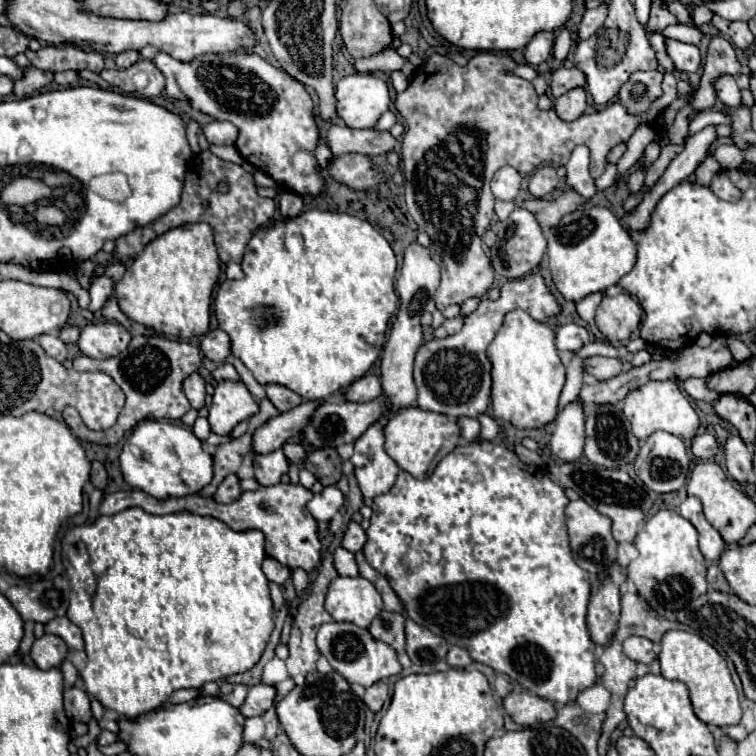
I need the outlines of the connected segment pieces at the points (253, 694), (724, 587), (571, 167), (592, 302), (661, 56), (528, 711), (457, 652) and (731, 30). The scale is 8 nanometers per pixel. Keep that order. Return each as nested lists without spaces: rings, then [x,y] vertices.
[[[256,684],[250,688],[246,702],[240,706],[240,712],[250,718],[250,716],[262,716],[268,708],[274,706],[274,696],[276,690],[272,686],[266,684]]]
[[[716,564],[708,566],[708,584],[710,584],[712,590],[720,590],[724,594],[732,592],[730,586],[728,586],[728,582],[726,582],[726,578],[724,578],[724,574],[722,574],[722,570]]]
[[[584,144],[574,148],[574,152],[570,156],[570,162],[566,164],[568,186],[574,188],[584,198],[592,198],[598,192],[596,184],[594,184],[594,178],[590,176],[588,164],[590,164],[590,150]]]
[[[614,286],[614,288],[608,288],[608,290],[604,290],[604,292],[590,294],[590,296],[586,296],[584,300],[580,300],[580,302],[576,304],[576,310],[578,310],[580,318],[582,318],[582,320],[586,320],[586,322],[590,324],[590,330],[592,330],[592,334],[594,334],[598,340],[604,340],[604,336],[600,334],[600,330],[598,330],[598,328],[596,328],[596,324],[594,324],[596,308],[598,308],[600,302],[602,302],[602,298],[604,298],[604,296],[608,296],[608,294],[622,294],[622,292],[624,292],[624,290],[622,290],[620,286]]]
[[[650,34],[650,44],[652,44],[652,48],[654,48],[656,56],[658,56],[658,62],[666,68],[666,72],[674,72],[676,66],[674,66],[674,62],[672,62],[672,60],[668,58],[668,54],[666,54],[664,36],[662,36],[662,34]]]
[[[510,692],[504,698],[504,710],[520,726],[532,726],[536,722],[548,722],[556,718],[556,708],[552,702],[528,692]]]
[[[452,646],[452,648],[448,650],[446,662],[448,662],[452,668],[466,668],[468,664],[472,664],[468,652],[466,652],[464,648],[460,648],[460,646]]]
[[[714,16],[712,18],[712,24],[726,36],[730,36],[730,40],[738,46],[738,48],[748,48],[752,42],[754,42],[754,34],[750,32],[748,24],[746,22],[730,22],[730,20],[724,20],[720,16]]]

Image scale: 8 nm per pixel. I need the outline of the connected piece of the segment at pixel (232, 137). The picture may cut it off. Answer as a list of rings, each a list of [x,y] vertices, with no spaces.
[[[218,120],[206,124],[204,134],[206,134],[208,142],[216,144],[216,146],[234,146],[234,142],[238,138],[238,130],[234,124],[218,122]]]

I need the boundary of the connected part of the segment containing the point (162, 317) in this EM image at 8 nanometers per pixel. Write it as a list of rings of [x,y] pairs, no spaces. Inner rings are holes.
[[[198,222],[198,224],[172,228],[166,234],[152,240],[144,248],[144,252],[134,258],[134,262],[126,270],[124,278],[116,282],[114,294],[116,294],[120,310],[132,322],[142,324],[142,326],[152,326],[166,336],[192,338],[192,336],[202,336],[208,332],[210,300],[212,300],[214,284],[218,282],[218,276],[220,276],[220,258],[218,258],[216,246],[214,246],[212,228],[204,222]]]

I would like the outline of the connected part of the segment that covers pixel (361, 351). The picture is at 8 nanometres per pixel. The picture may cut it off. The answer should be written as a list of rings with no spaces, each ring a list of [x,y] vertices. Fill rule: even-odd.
[[[308,210],[296,218],[264,226],[250,238],[250,242],[246,246],[244,260],[242,260],[244,278],[242,280],[226,280],[220,284],[220,290],[214,300],[216,318],[218,318],[220,328],[232,340],[232,354],[244,362],[244,366],[254,374],[254,378],[260,384],[282,384],[282,386],[294,390],[296,394],[300,394],[304,400],[326,400],[328,396],[344,390],[354,380],[364,376],[370,370],[370,366],[378,360],[390,318],[398,310],[398,296],[394,292],[396,266],[398,266],[398,262],[396,262],[396,256],[394,256],[388,240],[370,222],[350,216],[350,214],[342,214],[342,212]]]

